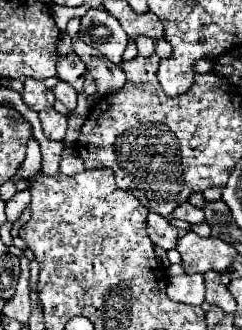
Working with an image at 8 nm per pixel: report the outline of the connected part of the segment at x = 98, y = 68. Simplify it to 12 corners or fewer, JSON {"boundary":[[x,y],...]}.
{"boundary":[[80,18],[66,27],[73,52],[85,62],[101,96],[125,86],[121,66],[89,48],[81,38]]}

